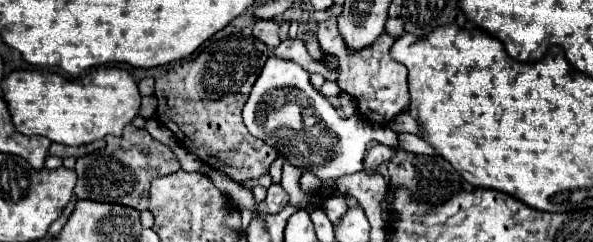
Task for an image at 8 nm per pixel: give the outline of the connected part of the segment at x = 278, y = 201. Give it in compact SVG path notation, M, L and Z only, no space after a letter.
M271 184L267 190L267 198L259 202L257 212L259 214L277 214L281 208L285 208L289 203L289 196L281 184Z

